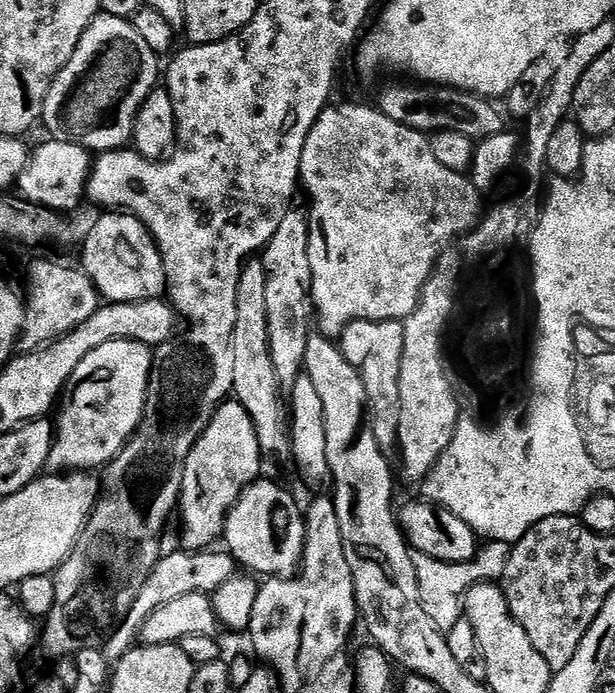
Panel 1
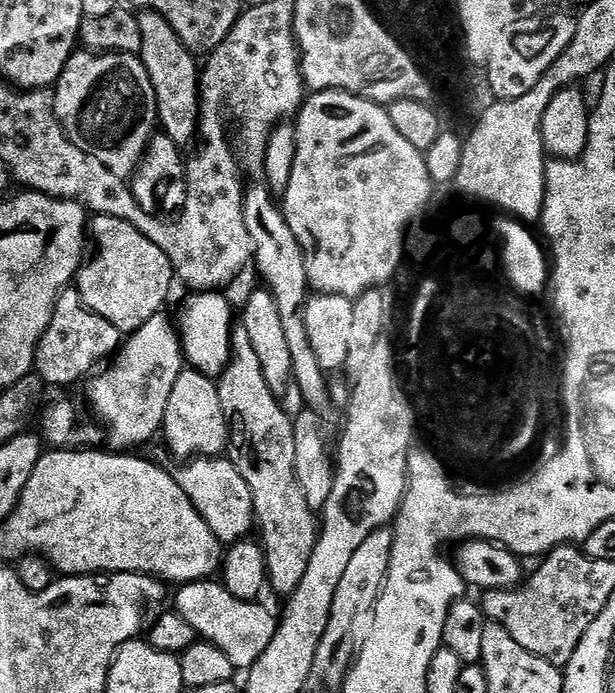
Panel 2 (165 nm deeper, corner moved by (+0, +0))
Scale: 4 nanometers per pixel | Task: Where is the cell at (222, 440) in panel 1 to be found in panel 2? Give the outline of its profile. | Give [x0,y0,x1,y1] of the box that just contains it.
[162,370,229,458]

